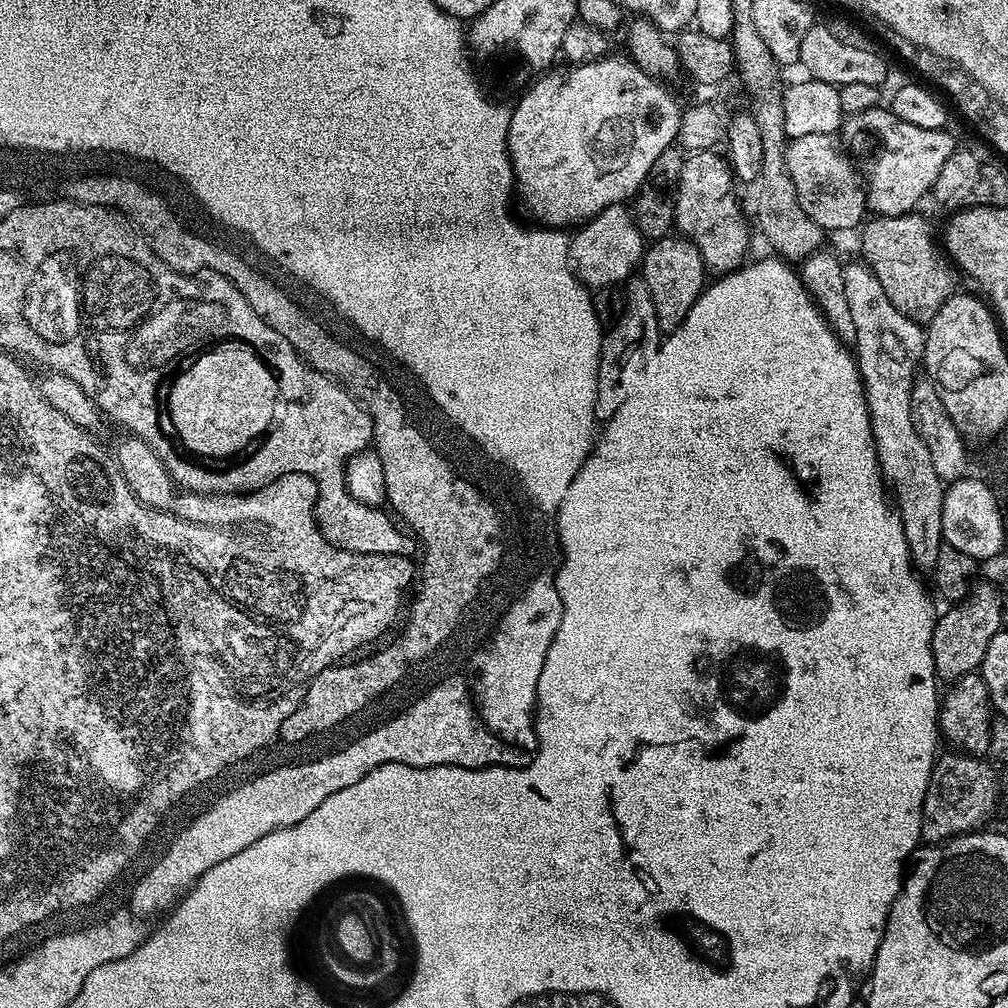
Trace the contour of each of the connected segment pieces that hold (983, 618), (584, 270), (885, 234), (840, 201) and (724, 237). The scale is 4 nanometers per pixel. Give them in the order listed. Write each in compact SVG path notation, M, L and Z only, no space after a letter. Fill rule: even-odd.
M984 578L981 581L981 584L980 581L973 583L967 600L953 603L949 612L939 613L932 631L932 657L941 681L955 682L977 671L986 654L986 646L990 646L990 638L1002 631L1003 624L1000 623L1004 620L1004 596L991 580Z
M615 204L602 210L593 220L577 227L575 232L570 240L570 259L576 275L589 289L623 285L633 275L632 267L635 264L637 267L643 261L646 237L640 233L636 217L624 204Z
M915 211L903 212L900 216L877 216L863 221L859 229L860 252L863 263L878 278L878 286L886 290L886 298L917 322L931 320L942 302L957 291L957 269L948 259L943 247L932 237L932 228L916 216Z
M805 134L789 139L787 164L802 210L806 210L806 214L814 218L825 233L861 227L866 216L866 188L856 164L846 155L835 135Z
M705 150L703 152L693 152L687 157L682 166L680 181L676 184L676 219L674 228L679 235L686 237L698 250L704 259L705 269L712 274L723 274L731 269L739 268L745 263L748 252L748 224L744 221L742 205L737 193L732 193L734 185L734 175L730 164L723 155L719 156L719 151Z

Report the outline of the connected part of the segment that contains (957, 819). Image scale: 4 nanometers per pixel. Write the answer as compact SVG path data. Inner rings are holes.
M959 750L949 753L949 756L941 755L937 759L922 802L920 839L929 845L943 844L956 836L983 829L996 808L996 772L991 768L993 765L987 759Z

